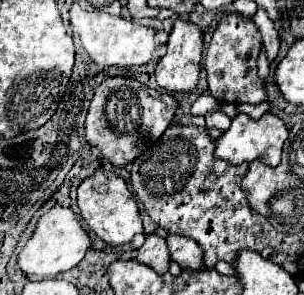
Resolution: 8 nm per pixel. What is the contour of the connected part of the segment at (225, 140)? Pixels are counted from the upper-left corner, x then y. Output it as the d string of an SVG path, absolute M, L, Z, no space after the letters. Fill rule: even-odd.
M265 112L259 120L249 118L247 114L237 114L231 122L231 128L225 130L217 140L215 140L215 158L223 158L229 160L233 164L241 164L241 162L253 162L255 158L261 158L265 164L269 166L277 166L281 160L281 150L283 144L287 140L287 126L283 124L283 120L271 112Z

